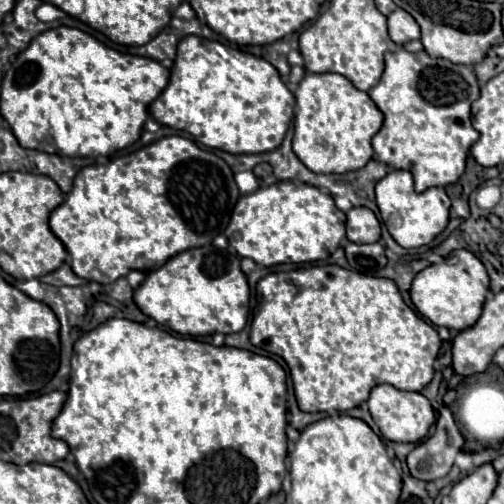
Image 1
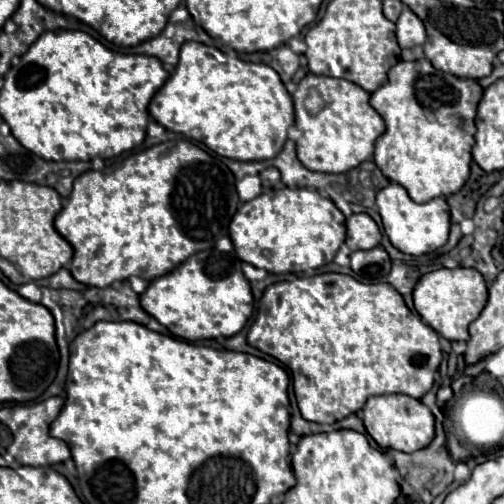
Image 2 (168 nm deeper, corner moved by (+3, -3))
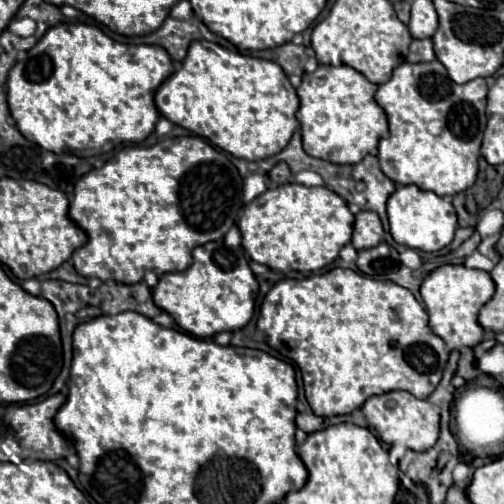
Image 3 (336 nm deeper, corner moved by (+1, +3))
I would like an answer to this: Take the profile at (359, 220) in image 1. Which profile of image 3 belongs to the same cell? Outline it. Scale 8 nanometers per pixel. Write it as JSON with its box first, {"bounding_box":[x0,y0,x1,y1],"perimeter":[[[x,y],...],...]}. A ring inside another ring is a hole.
{"bounding_box":[351,212,383,250],"perimeter":[[[359,212],[355,216],[355,230],[351,244],[357,250],[373,248],[383,240],[383,224],[375,212]]]}

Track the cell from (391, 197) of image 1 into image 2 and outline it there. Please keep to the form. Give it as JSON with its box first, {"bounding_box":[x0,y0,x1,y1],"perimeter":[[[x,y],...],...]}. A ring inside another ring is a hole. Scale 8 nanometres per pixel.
{"bounding_box":[377,182,451,256],"perimeter":[[[391,182],[387,188],[383,188],[377,194],[377,208],[383,218],[383,230],[389,238],[389,242],[403,254],[423,256],[423,254],[429,254],[429,252],[441,248],[447,242],[451,220],[449,220],[449,206],[447,206],[445,198],[433,198],[425,204],[417,204],[409,198],[409,194],[403,186]]]}

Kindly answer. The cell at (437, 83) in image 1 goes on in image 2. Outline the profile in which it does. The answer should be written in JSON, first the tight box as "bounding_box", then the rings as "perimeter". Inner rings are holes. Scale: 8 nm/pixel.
{"bounding_box":[371,58,483,202],"perimeter":[[[423,58],[415,62],[397,62],[389,70],[389,82],[371,94],[371,106],[385,120],[385,134],[375,142],[375,164],[383,176],[395,184],[401,184],[415,202],[429,202],[437,196],[449,196],[463,188],[469,180],[471,148],[475,144],[475,116],[477,104],[483,96],[483,88],[477,80],[461,80],[453,74],[445,74]]]}

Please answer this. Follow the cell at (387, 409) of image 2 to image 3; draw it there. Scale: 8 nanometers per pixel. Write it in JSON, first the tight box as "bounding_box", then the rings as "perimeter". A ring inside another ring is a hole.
{"bounding_box":[361,390,439,450],"perimeter":[[[395,390],[371,396],[361,410],[367,418],[367,424],[377,430],[379,438],[387,444],[403,444],[409,450],[429,450],[439,438],[439,408],[427,400],[415,398],[411,392]]]}

